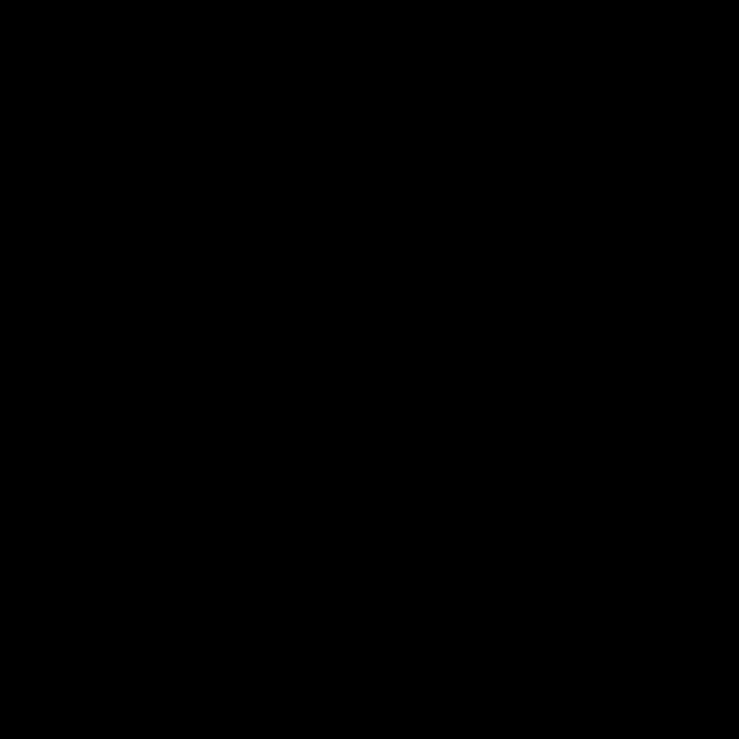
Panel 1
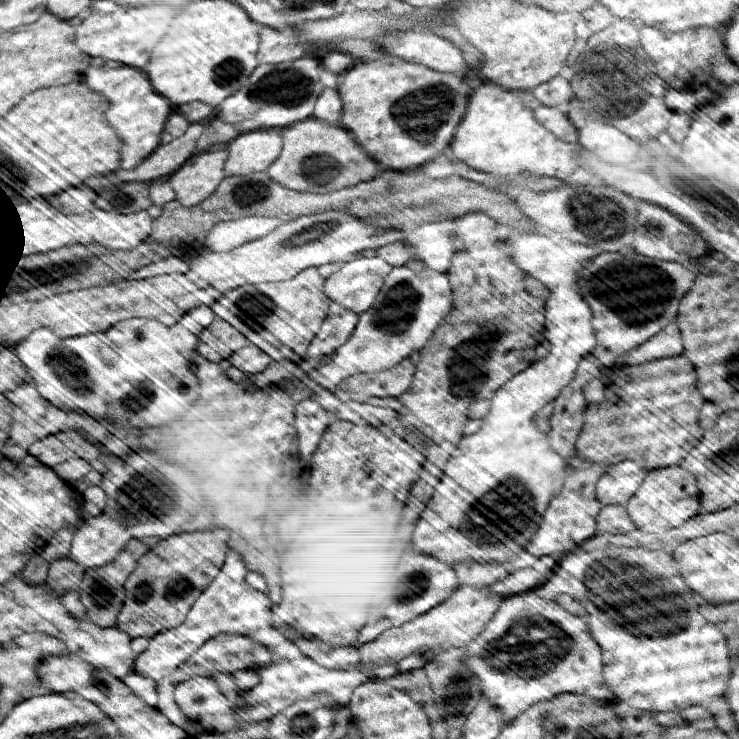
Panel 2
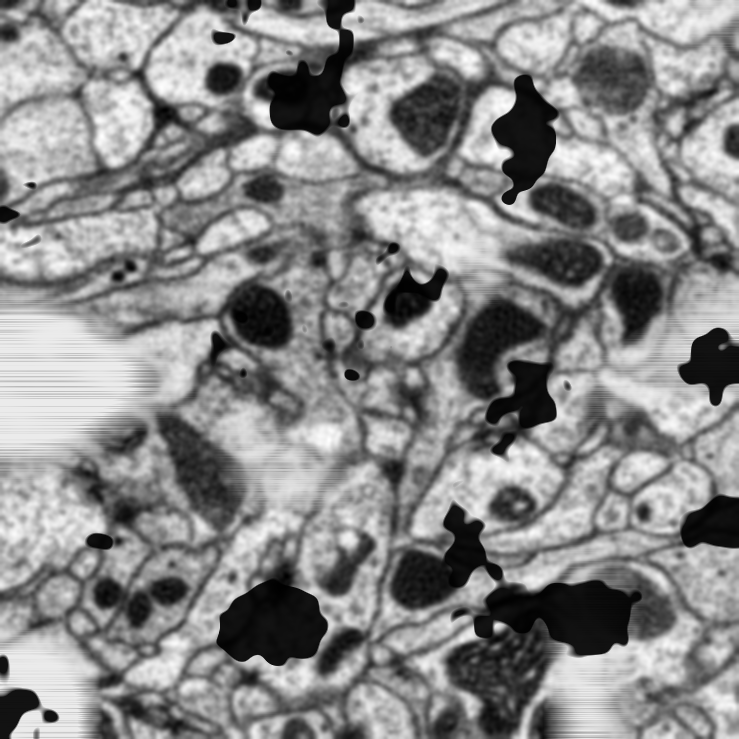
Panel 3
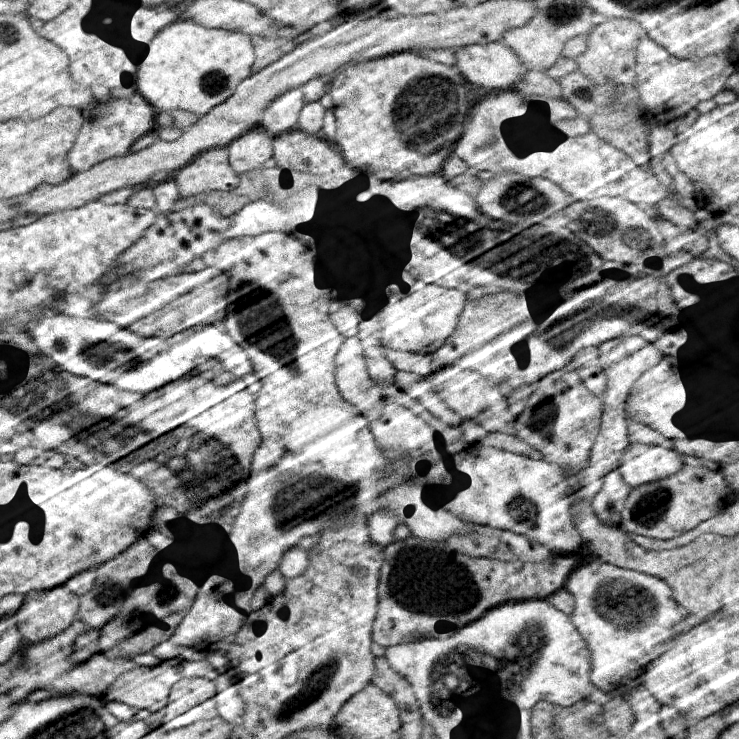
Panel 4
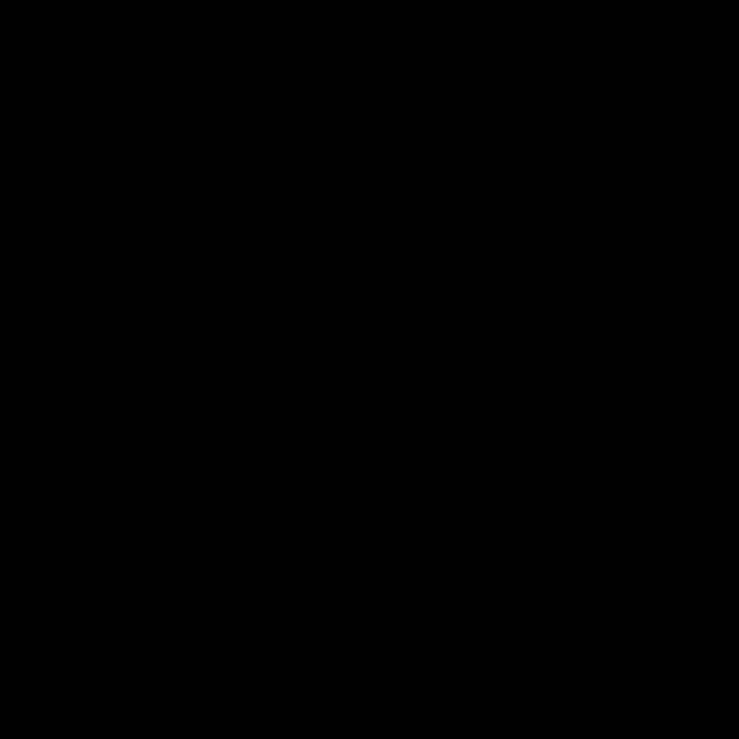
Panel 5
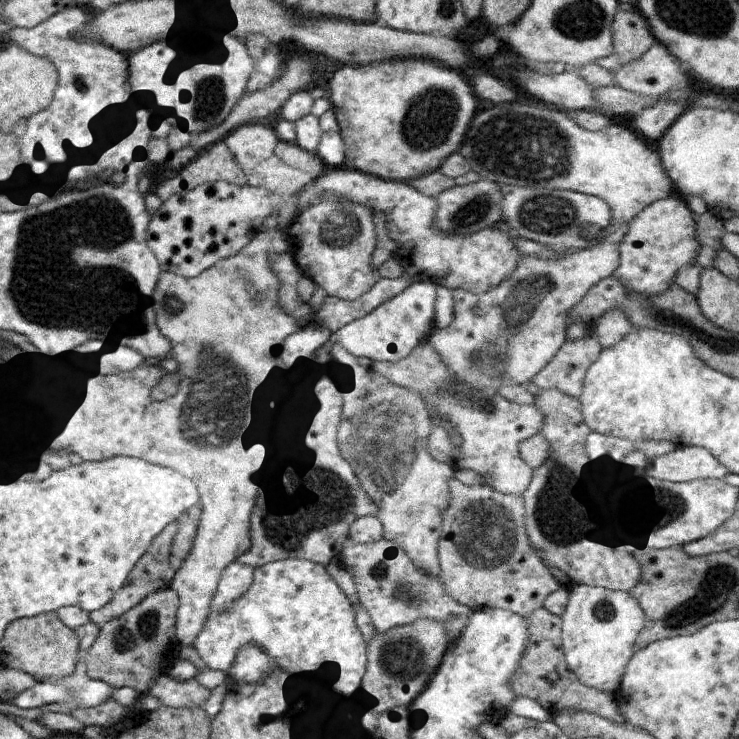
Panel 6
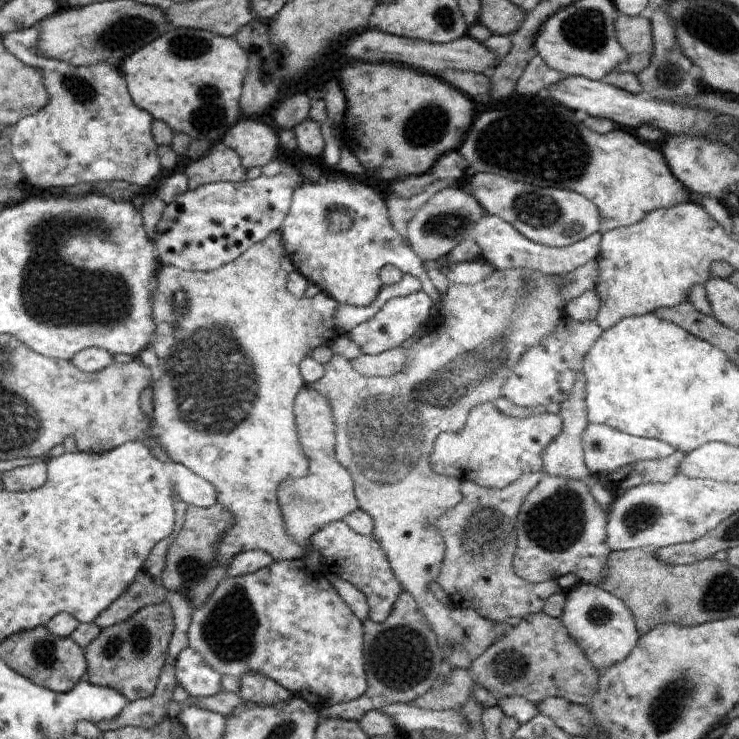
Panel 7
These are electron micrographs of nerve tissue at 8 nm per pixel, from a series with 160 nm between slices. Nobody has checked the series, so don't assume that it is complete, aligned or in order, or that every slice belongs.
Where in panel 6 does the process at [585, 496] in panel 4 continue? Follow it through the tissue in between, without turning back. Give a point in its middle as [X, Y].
[611, 330]

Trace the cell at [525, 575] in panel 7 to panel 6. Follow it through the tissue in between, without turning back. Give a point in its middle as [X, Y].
[568, 519]

